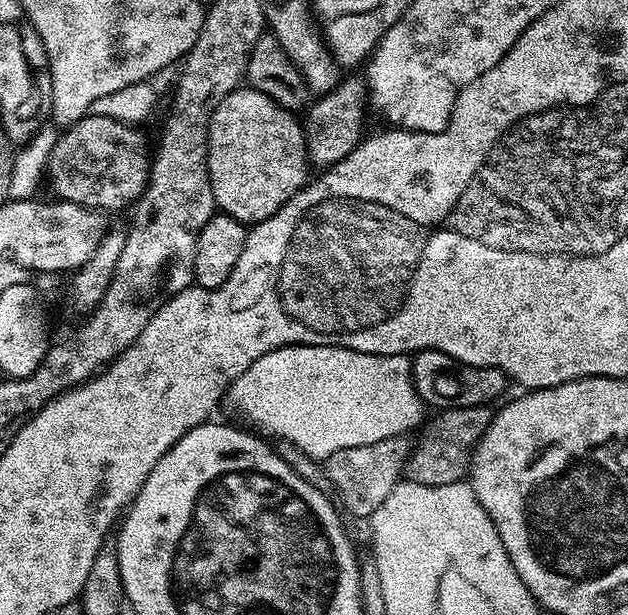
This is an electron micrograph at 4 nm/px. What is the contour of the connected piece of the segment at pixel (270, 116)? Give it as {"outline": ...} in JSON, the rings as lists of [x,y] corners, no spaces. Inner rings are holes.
{"outline":[[[236,87],[213,113],[209,121],[209,141],[207,142],[207,164],[209,181],[213,185],[216,208],[222,214],[231,215],[245,225],[254,225],[273,217],[308,182],[307,137],[305,127],[292,112],[278,107],[265,93],[251,87]]]}

